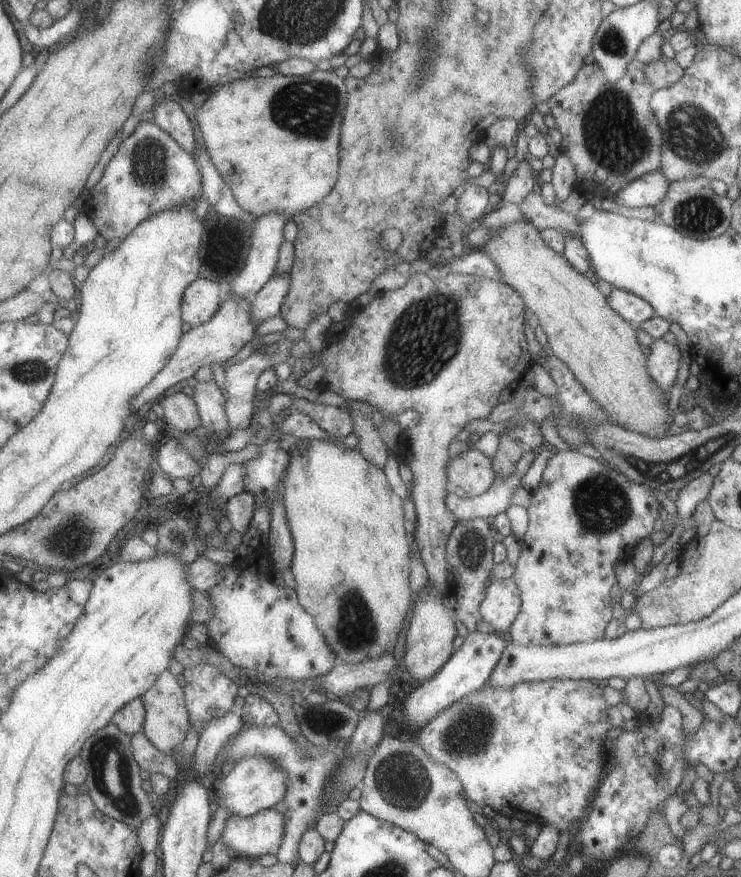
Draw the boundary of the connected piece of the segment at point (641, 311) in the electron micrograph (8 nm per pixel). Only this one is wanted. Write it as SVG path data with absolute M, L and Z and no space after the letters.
M613 287L607 296L607 301L621 317L624 317L624 320L635 327L656 316L651 304L624 289Z

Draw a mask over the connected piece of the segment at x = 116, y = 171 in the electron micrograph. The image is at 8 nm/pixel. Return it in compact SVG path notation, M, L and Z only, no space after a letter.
M154 120L144 121L121 143L119 151L107 165L102 180L84 199L84 212L98 225L103 241L125 241L142 223L154 215L173 208L195 209L200 198L206 198L201 164L193 152L181 145L171 132Z

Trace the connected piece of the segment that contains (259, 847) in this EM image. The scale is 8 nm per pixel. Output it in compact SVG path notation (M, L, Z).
M271 808L251 817L232 814L226 821L224 842L231 854L236 856L259 858L265 854L278 856L283 844L287 840L287 816Z

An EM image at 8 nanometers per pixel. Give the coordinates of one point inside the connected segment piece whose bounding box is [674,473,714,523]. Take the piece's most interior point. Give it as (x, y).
(690, 495)

